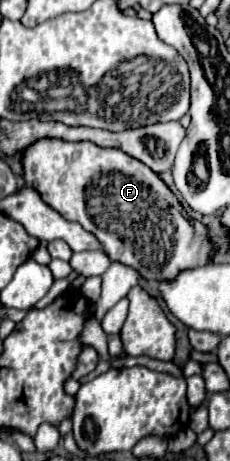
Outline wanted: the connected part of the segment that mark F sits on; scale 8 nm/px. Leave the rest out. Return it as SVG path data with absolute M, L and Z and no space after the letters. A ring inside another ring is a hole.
M60 138L36 140L22 156L24 184L40 194L48 206L70 222L78 222L84 230L98 236L110 260L134 266L146 280L174 278L184 268L208 262L212 246L206 242L206 228L186 218L176 196L166 184L142 162L116 148L102 148L94 142L64 142Z

